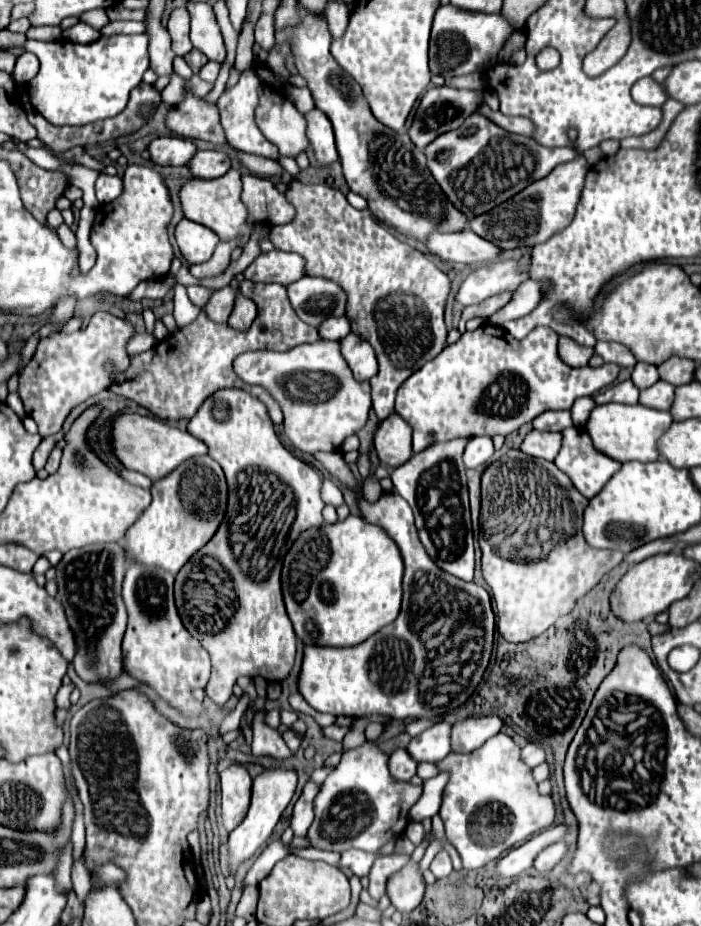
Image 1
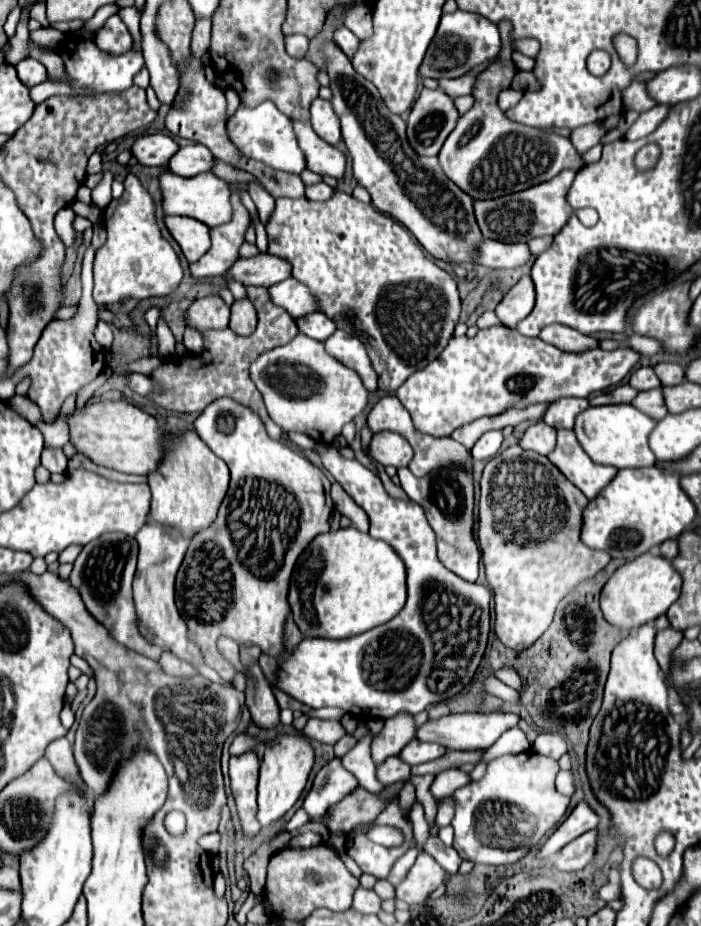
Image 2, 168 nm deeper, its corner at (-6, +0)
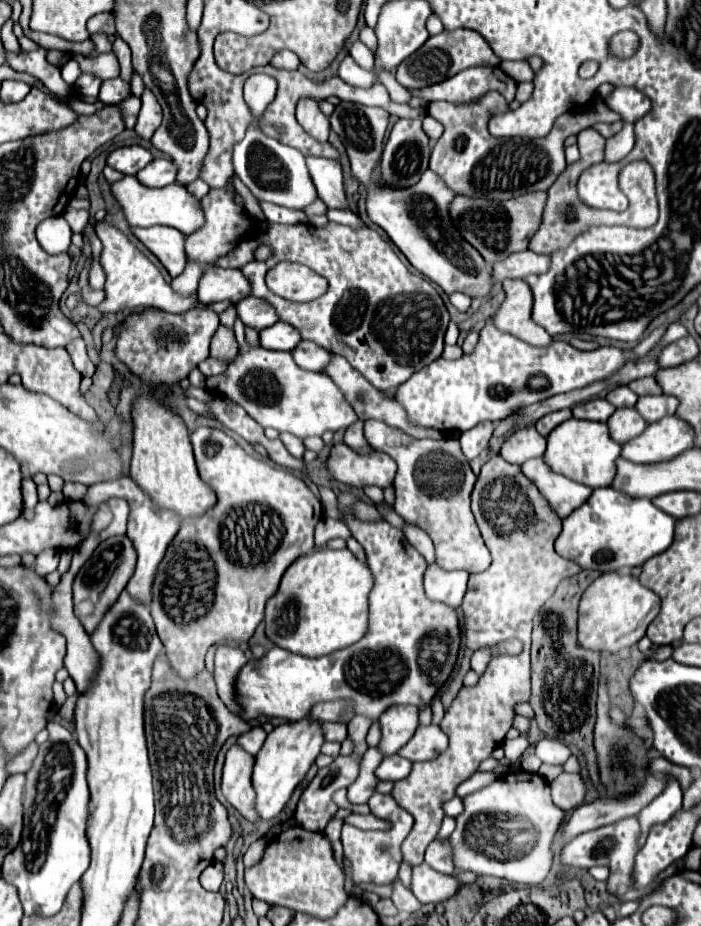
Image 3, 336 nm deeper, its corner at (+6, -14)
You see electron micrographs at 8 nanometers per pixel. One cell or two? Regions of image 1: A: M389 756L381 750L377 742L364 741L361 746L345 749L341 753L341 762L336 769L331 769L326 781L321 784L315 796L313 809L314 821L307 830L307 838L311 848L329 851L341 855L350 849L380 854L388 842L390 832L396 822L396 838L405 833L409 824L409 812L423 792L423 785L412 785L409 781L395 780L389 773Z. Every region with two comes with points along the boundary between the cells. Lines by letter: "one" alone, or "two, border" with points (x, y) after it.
A: one

